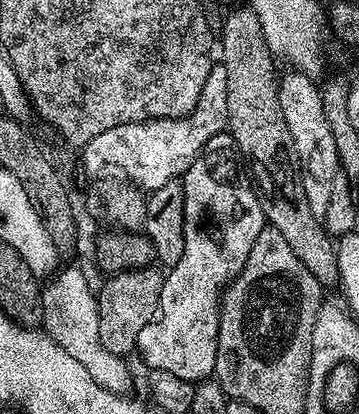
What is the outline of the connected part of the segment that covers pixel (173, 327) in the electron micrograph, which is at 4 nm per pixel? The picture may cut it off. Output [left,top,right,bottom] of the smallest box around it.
[136,131,266,382]

